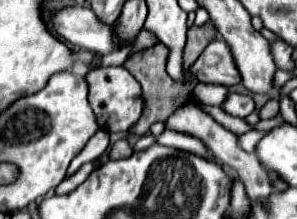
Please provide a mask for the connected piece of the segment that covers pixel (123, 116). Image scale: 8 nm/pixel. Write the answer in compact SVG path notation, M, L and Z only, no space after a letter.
M98 66L86 74L88 102L96 114L96 120L106 132L128 132L142 114L142 90L138 80L124 66Z

